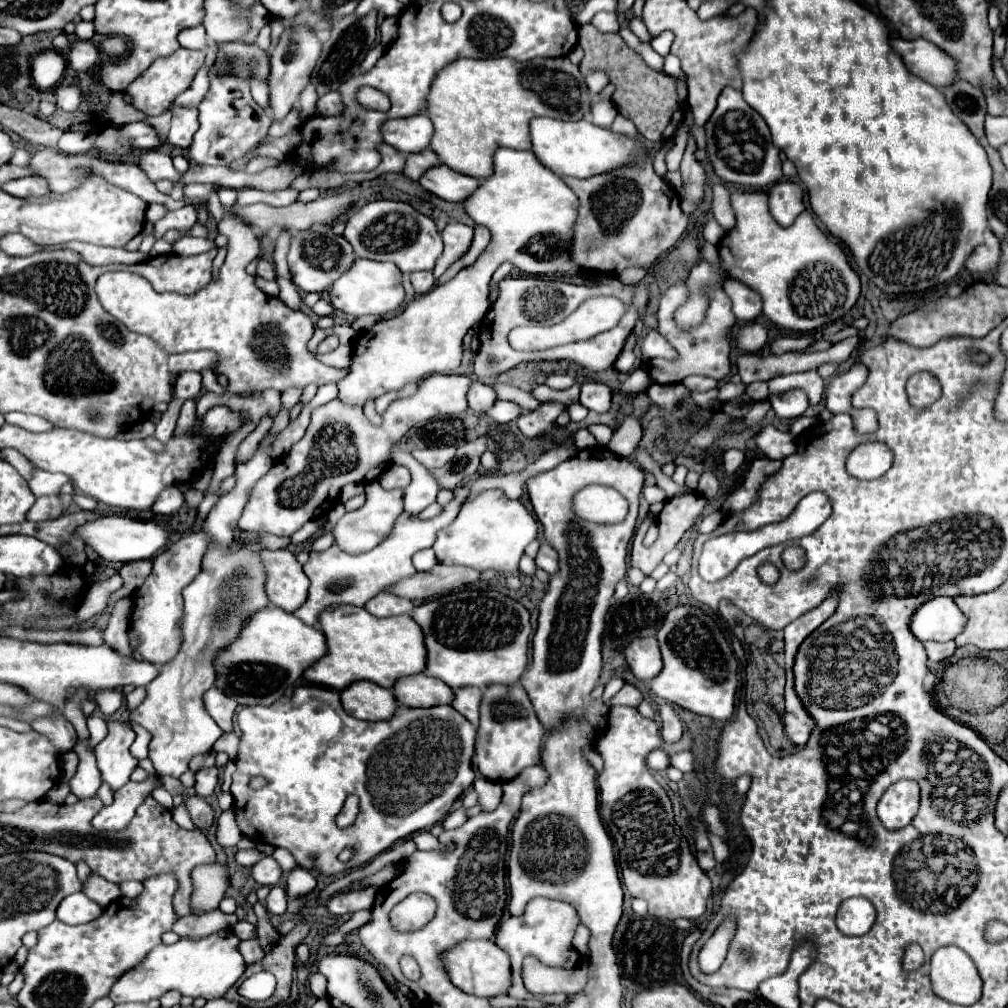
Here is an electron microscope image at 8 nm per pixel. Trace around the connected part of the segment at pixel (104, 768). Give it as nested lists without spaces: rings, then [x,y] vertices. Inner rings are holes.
[[[108,722],[108,736],[94,748],[102,782],[106,782],[112,792],[120,790],[130,780],[132,770],[138,766],[138,760],[132,758],[128,750],[134,738],[136,734],[130,726]]]

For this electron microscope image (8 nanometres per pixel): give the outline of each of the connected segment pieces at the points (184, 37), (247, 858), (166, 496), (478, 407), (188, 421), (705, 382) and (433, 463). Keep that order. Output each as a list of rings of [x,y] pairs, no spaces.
[[[203,25],[186,28],[178,34],[178,40],[180,40],[180,46],[190,49],[203,49],[208,46],[208,40],[206,40],[206,30]]]
[[[256,848],[238,850],[238,852],[236,852],[236,862],[238,862],[240,866],[244,866],[244,868],[250,868],[250,866],[254,866],[258,860],[262,860],[264,856],[266,856],[266,854],[260,852],[260,850],[256,850]]]
[[[170,488],[158,496],[158,502],[152,506],[152,510],[156,514],[176,514],[182,504],[184,504],[182,492],[178,488]]]
[[[474,380],[470,384],[470,388],[468,388],[468,396],[466,398],[468,398],[468,404],[470,404],[470,408],[474,412],[484,414],[494,404],[496,394],[494,394],[494,390],[488,384],[482,384],[482,382]]]
[[[186,400],[180,410],[176,434],[186,434],[190,430],[190,426],[194,424],[194,420],[196,420],[196,400]]]
[[[688,376],[686,380],[682,380],[684,386],[688,386],[690,390],[698,390],[698,392],[708,391],[717,387],[718,382],[709,377]]]
[[[442,446],[442,448],[428,448],[428,450],[414,450],[412,452],[412,456],[420,462],[420,464],[424,464],[428,470],[432,470],[432,468],[438,468],[438,466],[444,466],[450,458],[452,458],[452,454],[454,454],[454,446]]]

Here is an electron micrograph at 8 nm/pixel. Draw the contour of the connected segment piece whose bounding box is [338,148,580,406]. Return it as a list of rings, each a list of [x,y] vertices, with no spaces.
[[[498,148],[492,174],[482,178],[480,186],[464,200],[466,214],[490,230],[492,240],[488,248],[450,282],[414,298],[396,318],[378,320],[372,330],[362,332],[354,348],[350,374],[338,382],[338,398],[346,404],[364,406],[368,398],[398,390],[410,380],[418,382],[434,372],[454,372],[464,356],[464,334],[488,310],[488,284],[502,262],[512,262],[528,274],[580,274],[580,268],[568,260],[576,208],[578,198],[574,192],[560,176],[546,170],[530,150]]]

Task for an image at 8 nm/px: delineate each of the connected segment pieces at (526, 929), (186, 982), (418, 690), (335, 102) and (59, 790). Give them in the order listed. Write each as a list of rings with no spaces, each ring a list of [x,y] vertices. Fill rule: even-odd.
[[[534,898],[532,902],[528,902],[526,912],[522,916],[510,916],[510,918],[502,918],[500,924],[496,926],[496,936],[494,942],[506,950],[506,954],[510,956],[510,964],[512,964],[512,986],[508,988],[508,996],[518,998],[518,1000],[528,1000],[528,998],[542,998],[540,994],[532,994],[524,988],[522,984],[522,960],[526,956],[534,956],[538,958],[544,966],[552,966],[552,968],[564,968],[564,970],[574,970],[578,968],[580,962],[580,954],[578,950],[572,946],[572,938],[574,932],[580,924],[578,912],[566,904],[566,902],[558,902],[558,900],[546,900],[546,898]]]
[[[216,932],[208,938],[192,942],[188,938],[180,938],[180,942],[166,946],[156,946],[140,966],[128,970],[116,986],[110,990],[110,998],[114,1004],[126,1002],[150,1002],[160,998],[168,990],[178,990],[182,996],[190,998],[222,998],[224,992],[242,976],[244,972],[244,958],[238,952],[240,938],[234,932]]]
[[[414,674],[398,678],[392,686],[394,698],[402,706],[410,708],[430,708],[436,704],[450,704],[452,688],[446,686],[442,680],[426,676],[426,674]]]
[[[340,92],[324,94],[316,104],[316,114],[318,116],[340,116],[342,112],[344,112],[344,102],[342,102]]]
[[[60,784],[56,788],[52,788],[48,794],[46,794],[45,800],[56,804],[63,804],[66,797],[70,794],[70,788],[66,784]]]

